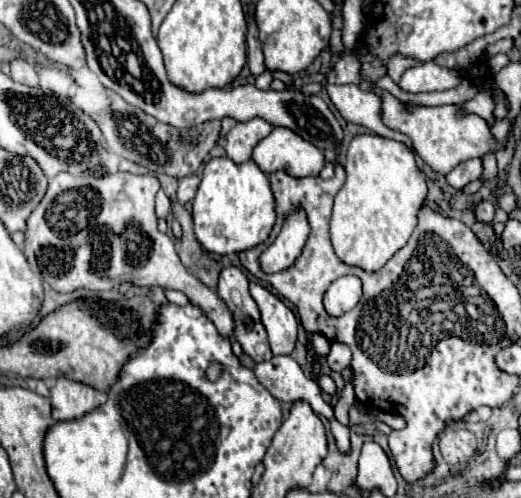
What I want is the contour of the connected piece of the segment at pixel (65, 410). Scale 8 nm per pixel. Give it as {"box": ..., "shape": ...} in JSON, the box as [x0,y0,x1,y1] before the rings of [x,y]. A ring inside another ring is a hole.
{"box":[51,379,107,421],"shape":[[[57,379],[51,387],[51,407],[55,421],[73,421],[91,413],[107,401],[107,393],[91,389],[79,381]]]}

